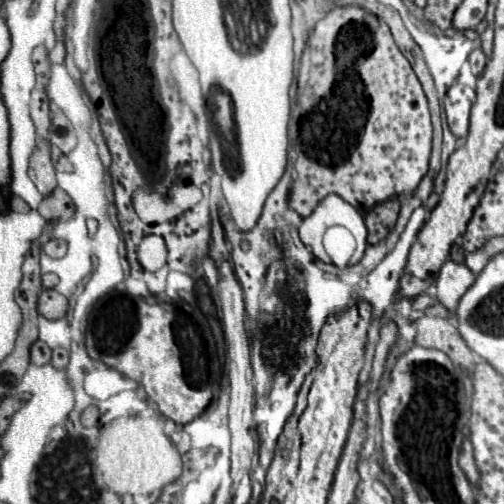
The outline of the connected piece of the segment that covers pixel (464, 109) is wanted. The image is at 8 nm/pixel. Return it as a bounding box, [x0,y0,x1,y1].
[444,83,474,137]

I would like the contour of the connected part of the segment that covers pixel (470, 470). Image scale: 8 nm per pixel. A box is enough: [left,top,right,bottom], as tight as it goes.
[460,439,478,487]

